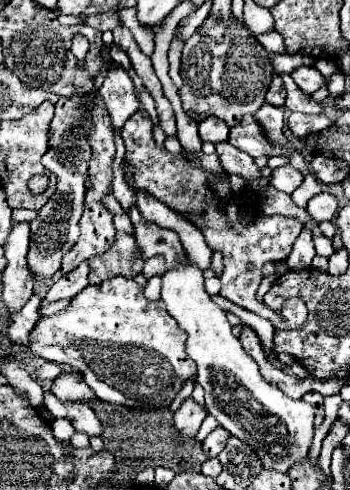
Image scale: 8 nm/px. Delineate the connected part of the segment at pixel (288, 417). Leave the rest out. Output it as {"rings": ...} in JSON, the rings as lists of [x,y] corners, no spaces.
{"rings":[[[193,264],[177,266],[175,270],[169,270],[163,274],[163,286],[161,286],[161,300],[167,306],[167,312],[175,318],[181,330],[187,332],[185,352],[195,360],[197,364],[197,384],[205,388],[205,406],[211,416],[217,418],[217,422],[229,430],[233,436],[243,440],[253,448],[253,452],[259,456],[265,470],[275,470],[281,474],[287,474],[289,468],[301,460],[307,460],[311,440],[313,440],[313,406],[305,400],[293,400],[285,396],[277,386],[271,386],[261,376],[257,362],[241,348],[241,342],[237,336],[231,334],[231,324],[227,322],[225,312],[211,300],[211,296],[205,292],[203,286],[203,272],[195,268]]]}

